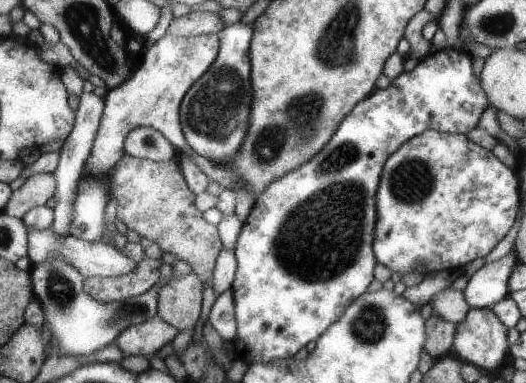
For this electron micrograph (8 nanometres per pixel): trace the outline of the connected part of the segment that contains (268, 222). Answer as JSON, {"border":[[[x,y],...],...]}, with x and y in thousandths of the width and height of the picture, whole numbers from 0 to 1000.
{"border":[[[848,125],[817,136],[797,159],[783,185],[768,185],[757,204],[743,211],[736,232],[717,232],[715,240],[707,243],[707,251],[690,261],[652,313],[650,326],[631,352],[627,371],[608,392],[605,405],[597,405],[584,426],[568,433],[561,446],[549,449],[546,457],[523,470],[521,478],[511,480],[508,496],[489,517],[475,561],[471,561],[470,574],[462,585],[447,642],[451,697],[447,728],[439,747],[451,841],[451,869],[441,888],[447,937],[460,937],[475,956],[483,948],[515,948],[515,940],[521,937],[529,943],[559,932],[559,924],[574,903],[582,903],[589,888],[603,888],[629,846],[635,846],[654,820],[654,812],[667,799],[669,789],[696,762],[696,752],[713,726],[709,705],[715,700],[715,689],[721,687],[709,655],[709,637],[717,572],[715,499],[719,475],[724,475],[730,428],[776,363],[814,337],[825,337],[842,347],[886,352],[894,339],[907,332],[916,295],[924,287],[932,264],[926,258],[926,243],[920,240],[918,225],[909,214],[901,183],[897,183],[897,159],[899,151],[895,151],[894,141],[886,141],[876,128]]]}

